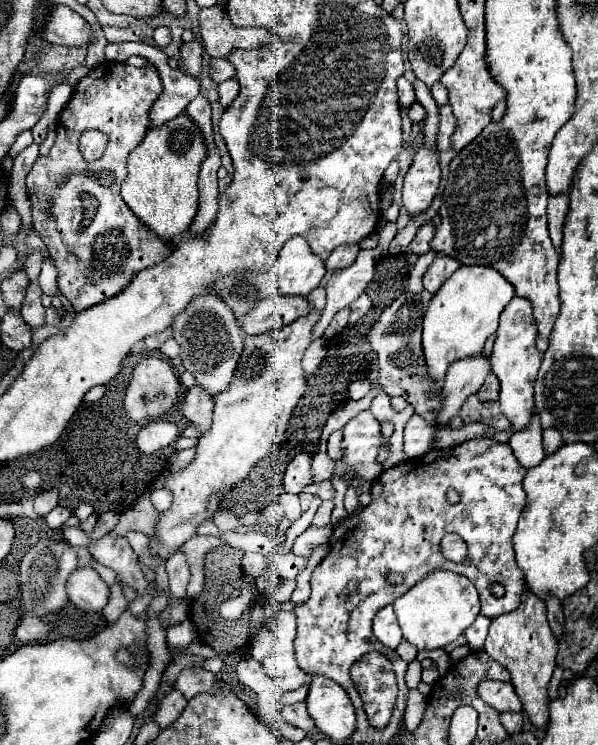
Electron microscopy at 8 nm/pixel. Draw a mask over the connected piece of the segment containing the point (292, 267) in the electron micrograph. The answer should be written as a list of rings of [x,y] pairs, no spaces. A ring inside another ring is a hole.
[[[294,237],[284,245],[278,261],[268,271],[268,277],[265,280],[263,277],[262,283],[258,282],[258,277],[254,277],[254,283],[260,293],[306,297],[320,285],[324,273],[324,263],[314,253],[310,253],[306,241],[302,237]]]

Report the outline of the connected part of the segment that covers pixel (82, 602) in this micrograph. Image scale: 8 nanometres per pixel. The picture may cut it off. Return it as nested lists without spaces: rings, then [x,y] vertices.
[[[92,567],[76,569],[70,575],[66,589],[68,589],[70,601],[86,613],[100,613],[106,607],[110,597],[110,589]]]

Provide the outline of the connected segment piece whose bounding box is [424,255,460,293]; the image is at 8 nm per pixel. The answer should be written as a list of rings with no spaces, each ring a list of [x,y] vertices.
[[[438,255],[434,263],[424,273],[424,289],[430,293],[436,293],[438,287],[460,267],[460,261],[454,261],[454,257]]]

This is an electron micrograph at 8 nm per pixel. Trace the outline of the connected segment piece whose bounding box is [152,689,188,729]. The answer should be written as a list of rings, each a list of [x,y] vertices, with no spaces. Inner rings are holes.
[[[174,689],[172,693],[168,693],[168,695],[162,699],[162,703],[158,705],[158,709],[156,709],[154,715],[152,715],[152,721],[156,721],[156,723],[160,725],[160,729],[170,727],[170,725],[180,717],[180,713],[184,711],[186,703],[188,703],[188,701],[184,699],[184,695]]]

